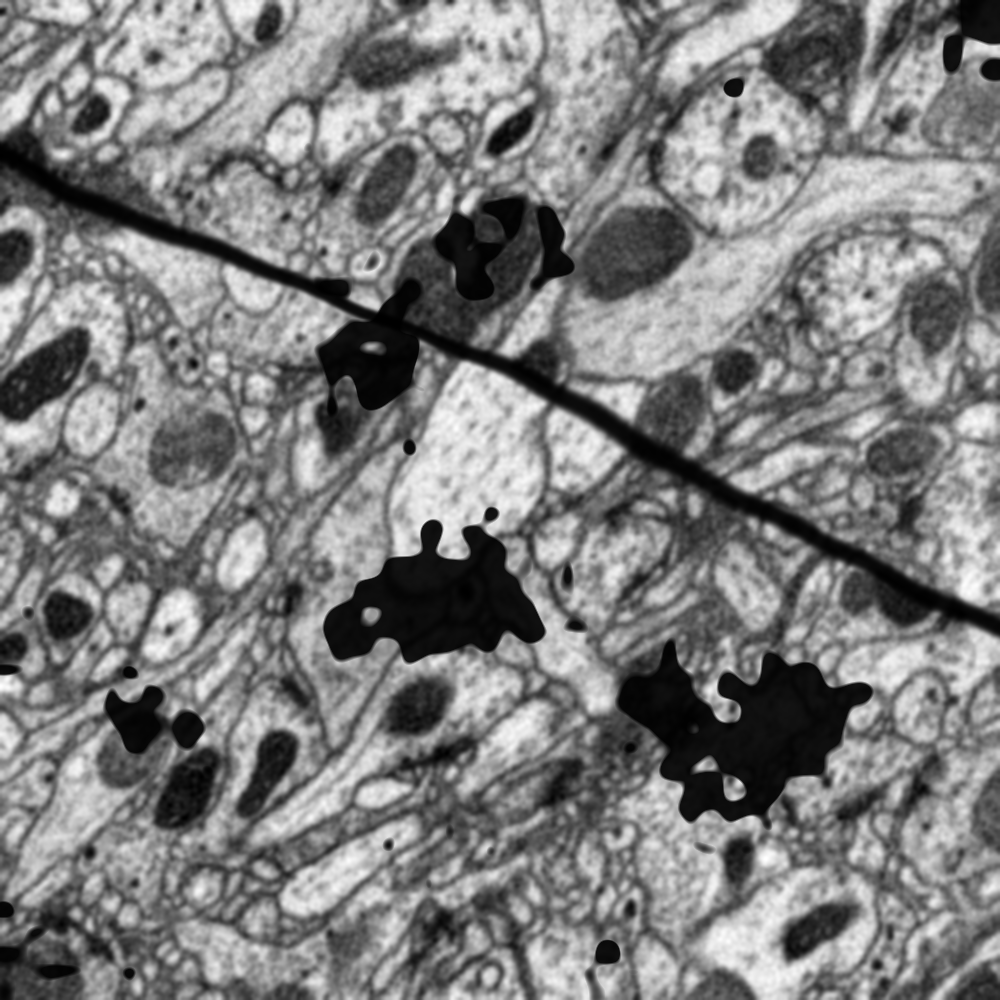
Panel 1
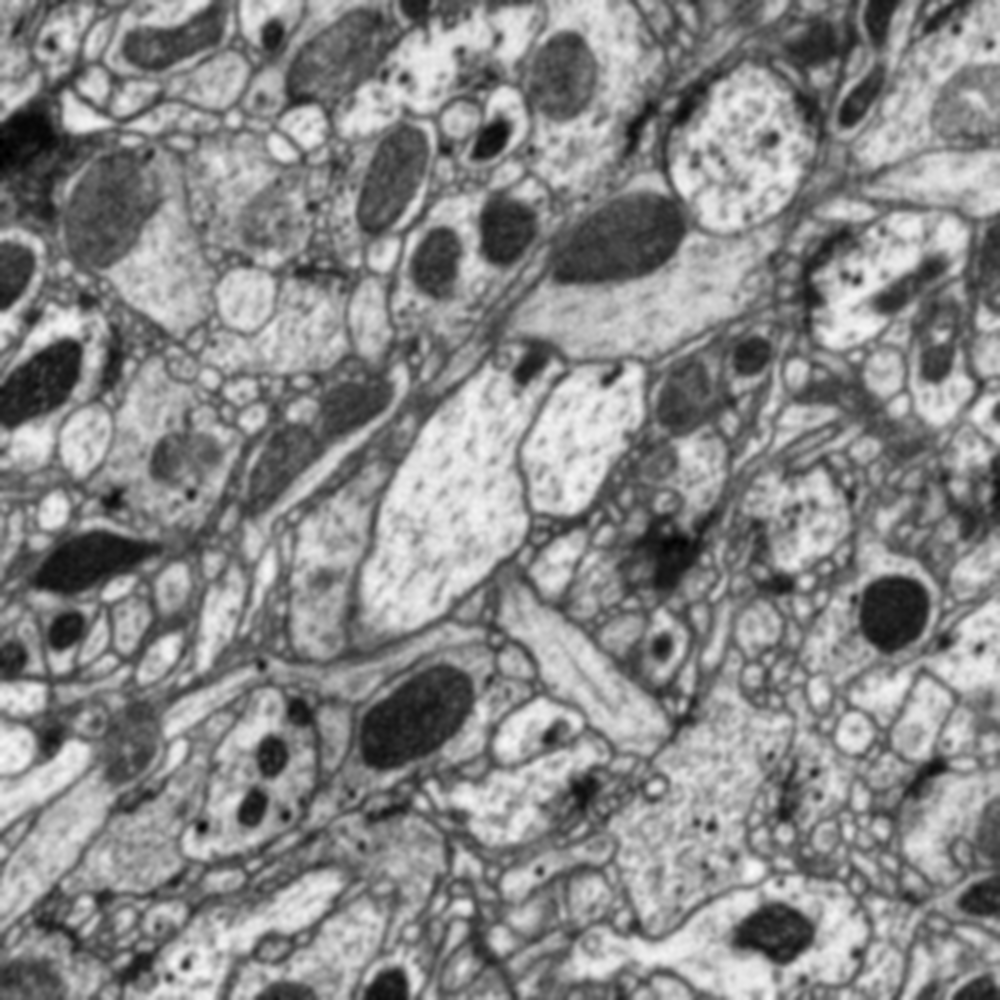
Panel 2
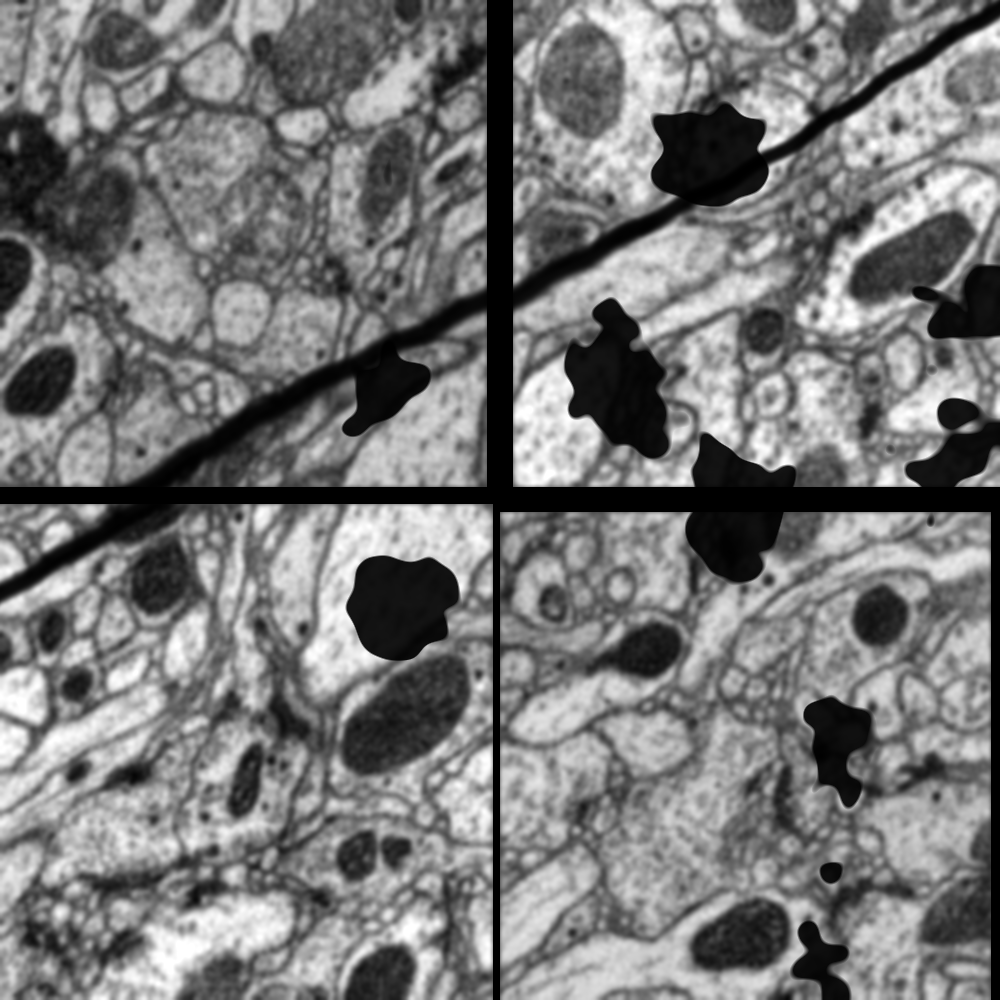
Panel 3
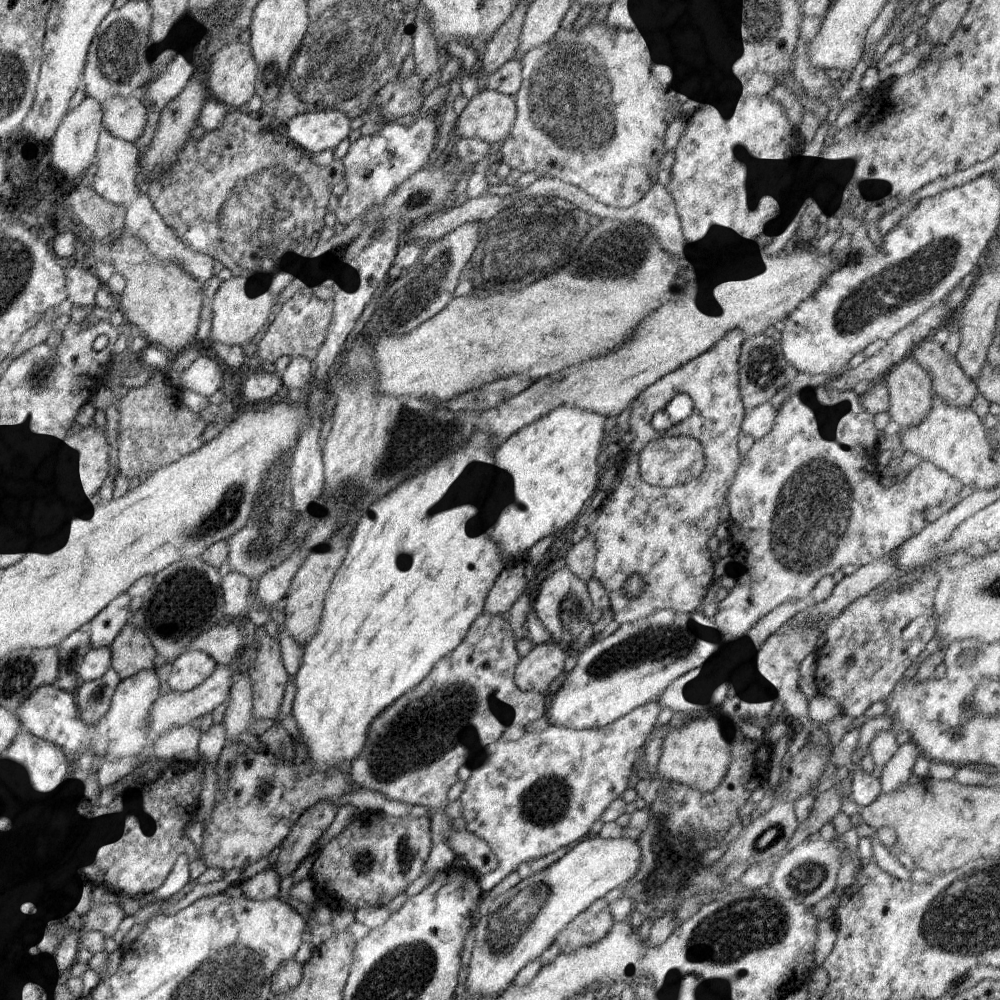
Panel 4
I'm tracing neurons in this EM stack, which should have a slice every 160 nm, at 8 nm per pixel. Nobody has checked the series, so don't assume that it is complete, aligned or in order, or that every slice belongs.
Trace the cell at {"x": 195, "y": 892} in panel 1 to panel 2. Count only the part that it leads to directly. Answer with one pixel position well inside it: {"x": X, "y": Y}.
{"x": 218, "y": 882}

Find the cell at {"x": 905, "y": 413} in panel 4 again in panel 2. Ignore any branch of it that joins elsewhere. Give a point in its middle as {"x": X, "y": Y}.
{"x": 883, "y": 373}

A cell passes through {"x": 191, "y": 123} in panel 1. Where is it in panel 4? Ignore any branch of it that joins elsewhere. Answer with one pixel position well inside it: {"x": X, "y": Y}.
{"x": 232, "y": 71}

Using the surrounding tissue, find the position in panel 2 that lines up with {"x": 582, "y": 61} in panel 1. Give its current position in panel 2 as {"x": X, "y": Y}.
{"x": 586, "y": 52}

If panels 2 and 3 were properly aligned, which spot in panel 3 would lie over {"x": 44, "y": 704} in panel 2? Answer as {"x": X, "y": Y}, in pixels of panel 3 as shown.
{"x": 26, "y": 691}

